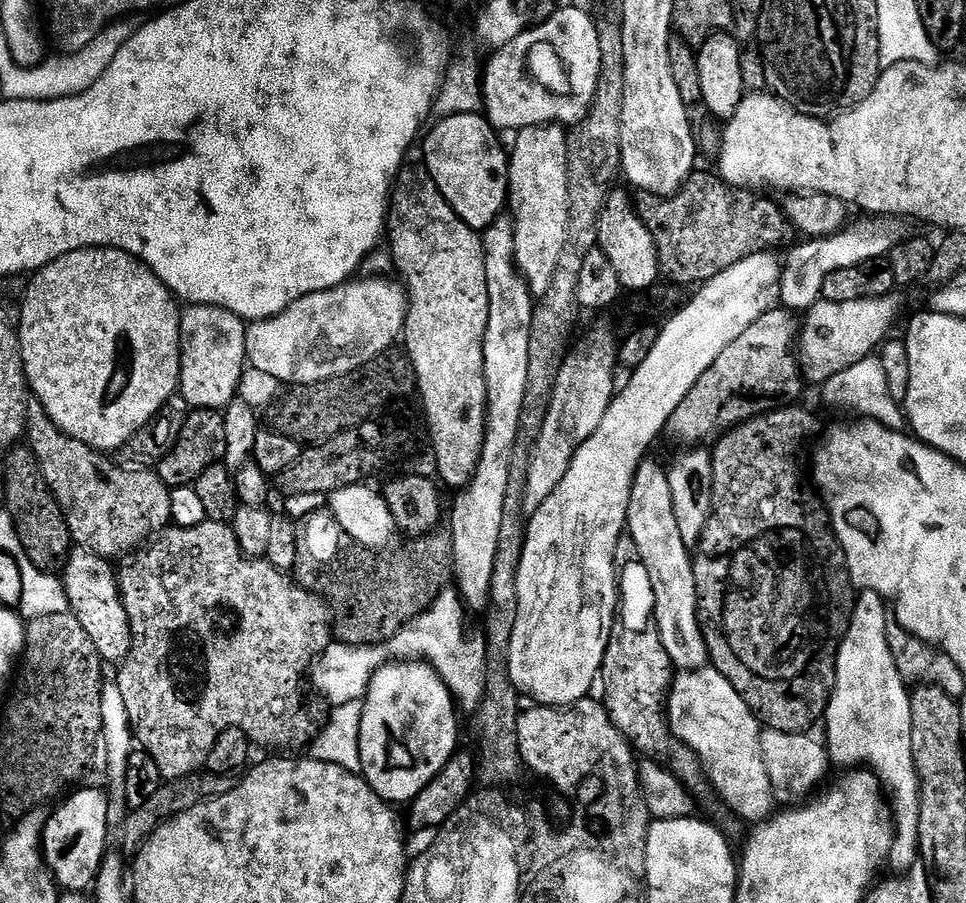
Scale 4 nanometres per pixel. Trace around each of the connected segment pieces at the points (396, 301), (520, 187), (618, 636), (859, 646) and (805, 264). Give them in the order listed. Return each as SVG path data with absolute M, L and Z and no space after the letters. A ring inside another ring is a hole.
M362 277L330 290L304 295L269 319L251 321L245 334L249 367L271 375L286 386L315 384L348 375L397 345L409 312L407 287L388 278Z
M547 123L540 125L532 125L529 128L523 128L518 132L520 141L516 144L516 156L511 157L508 165L508 182L510 185L510 200L514 205L517 204L516 210L514 209L514 217L516 221L516 258L523 261L524 269L527 269L527 278L529 279L529 286L537 297L546 294L546 288L551 283L551 278L554 275L554 269L557 267L558 257L561 253L561 247L564 244L564 220L568 220L568 198L569 187L567 186L567 136L566 128L561 123Z
M625 628L613 631L604 645L604 664L600 667L599 679L602 684L604 680L602 703L609 720L622 726L620 732L639 755L641 752L644 756L655 758L660 750L670 746L666 744L666 729L670 727L666 697L674 672L668 669L669 653L663 643L659 639L644 640L645 633L631 633Z
M866 590L861 592L856 599L855 610L849 620L848 631L844 633L844 640L840 643L840 650L836 654L836 671L834 673L834 683L830 688L830 695L826 700L826 708L828 705L828 713L824 716L824 724L828 727L828 740L826 739L826 747L828 749L828 758L833 765L841 764L844 768L855 769L857 766L867 766L874 773L877 781L888 791L888 796L892 799L892 812L896 815L896 832L894 828L894 840L900 844L896 844L892 848L894 855L900 859L900 864L904 870L908 870L915 865L918 860L918 845L920 843L920 779L916 773L914 766L914 750L912 749L912 697L909 689L904 689L906 684L905 677L901 676L899 670L896 669L896 659L890 654L890 646L886 642L886 626L890 623L890 616L886 614L887 601L883 596L877 594L876 591ZM900 760L900 780L892 780L896 776L896 763Z
M898 215L864 216L856 224L835 232L830 237L819 237L810 244L802 246L791 252L790 258L800 279L804 280L808 274L814 273L804 282L804 294L783 293L781 305L793 312L805 312L819 299L821 299L824 278L828 277L835 269L850 269L867 265L877 261L876 258L887 257L893 249L902 242L910 241L917 237L917 221Z

